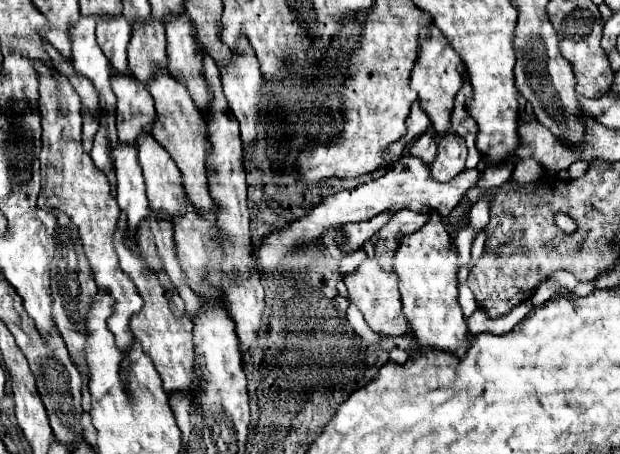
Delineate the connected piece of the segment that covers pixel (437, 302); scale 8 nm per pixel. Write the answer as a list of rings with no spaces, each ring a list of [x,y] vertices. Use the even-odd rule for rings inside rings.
[[[431,213],[429,223],[421,231],[401,239],[393,257],[393,271],[399,275],[403,313],[417,343],[423,349],[437,349],[463,357],[469,349],[469,333],[457,303],[457,247],[439,215]]]

